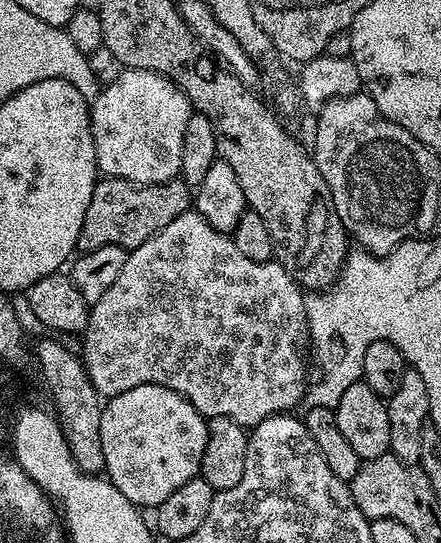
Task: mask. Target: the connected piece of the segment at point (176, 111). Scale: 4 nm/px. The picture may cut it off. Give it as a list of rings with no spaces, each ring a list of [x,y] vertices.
[[[125,69],[110,87],[102,86],[91,103],[91,126],[97,158],[97,170],[102,176],[125,179],[134,185],[168,183],[181,174],[183,133],[191,114],[189,98],[172,81],[155,71]]]

